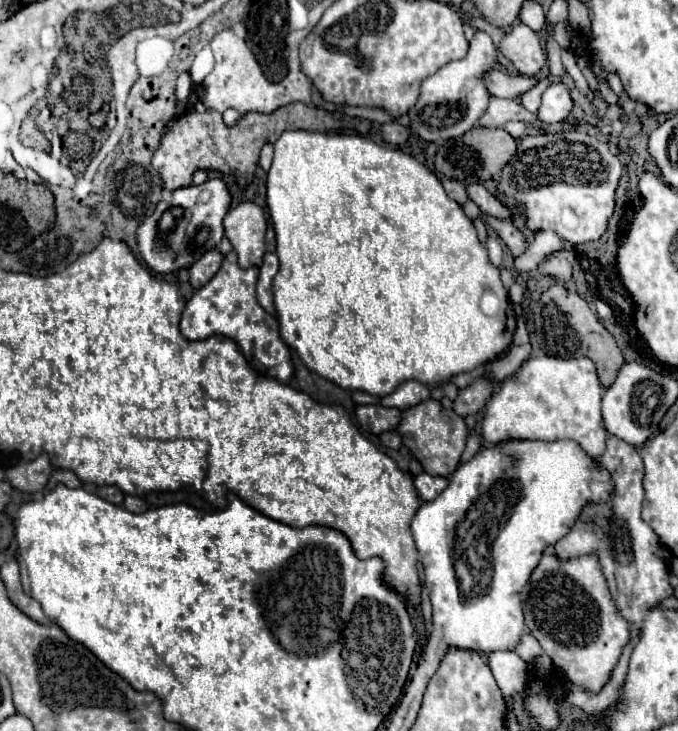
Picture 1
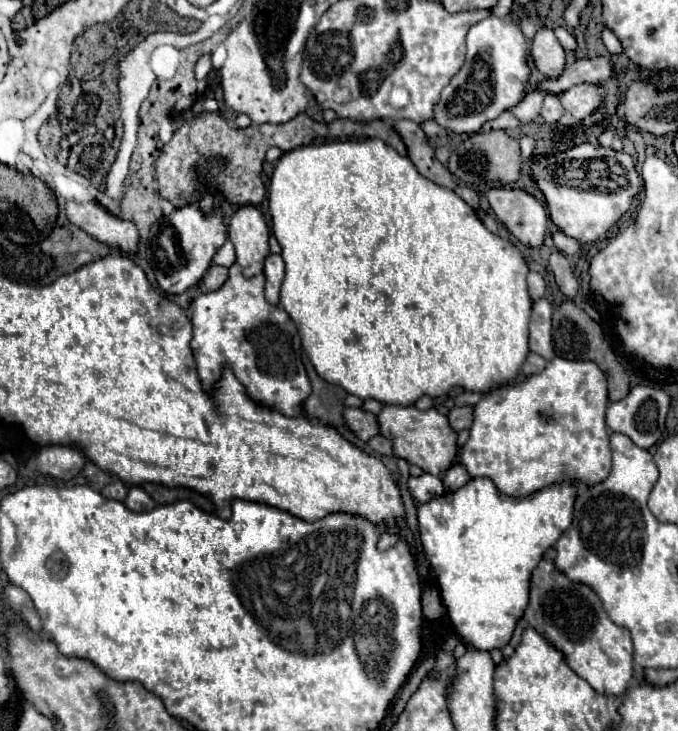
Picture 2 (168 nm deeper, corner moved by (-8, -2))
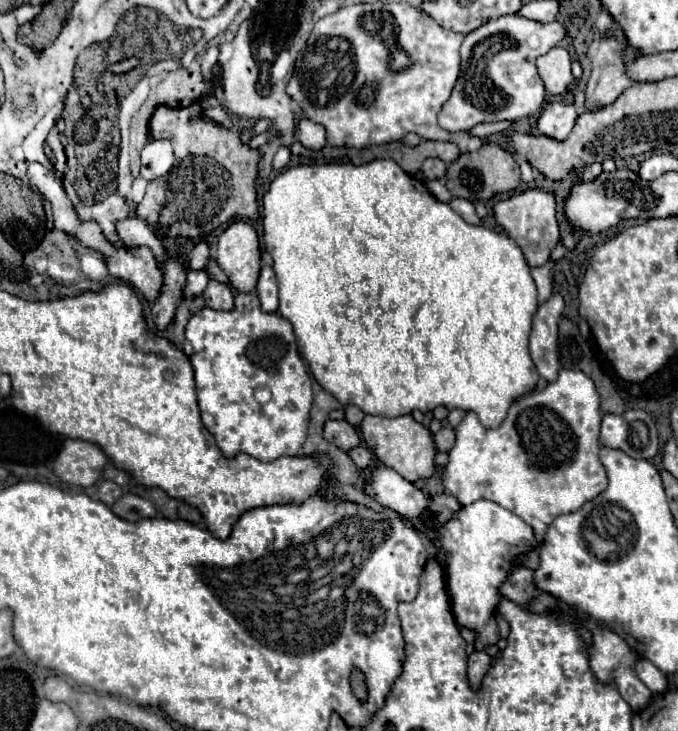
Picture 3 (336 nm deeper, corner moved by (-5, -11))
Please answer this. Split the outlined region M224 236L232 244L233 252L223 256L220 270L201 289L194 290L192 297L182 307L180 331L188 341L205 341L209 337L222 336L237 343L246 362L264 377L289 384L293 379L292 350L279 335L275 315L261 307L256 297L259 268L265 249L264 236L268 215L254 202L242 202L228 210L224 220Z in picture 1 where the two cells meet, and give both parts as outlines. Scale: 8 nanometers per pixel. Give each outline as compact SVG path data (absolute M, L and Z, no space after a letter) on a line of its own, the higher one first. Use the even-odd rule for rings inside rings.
M242 202L228 210L224 220L224 236L232 244L241 269L262 266L265 249L264 236L268 215L254 202Z
M236 253L223 256L220 270L182 307L180 331L188 341L205 341L209 337L222 336L237 343L246 362L264 377L289 384L293 379L292 350L279 335L275 315L261 307L256 297L259 268L241 269Z

